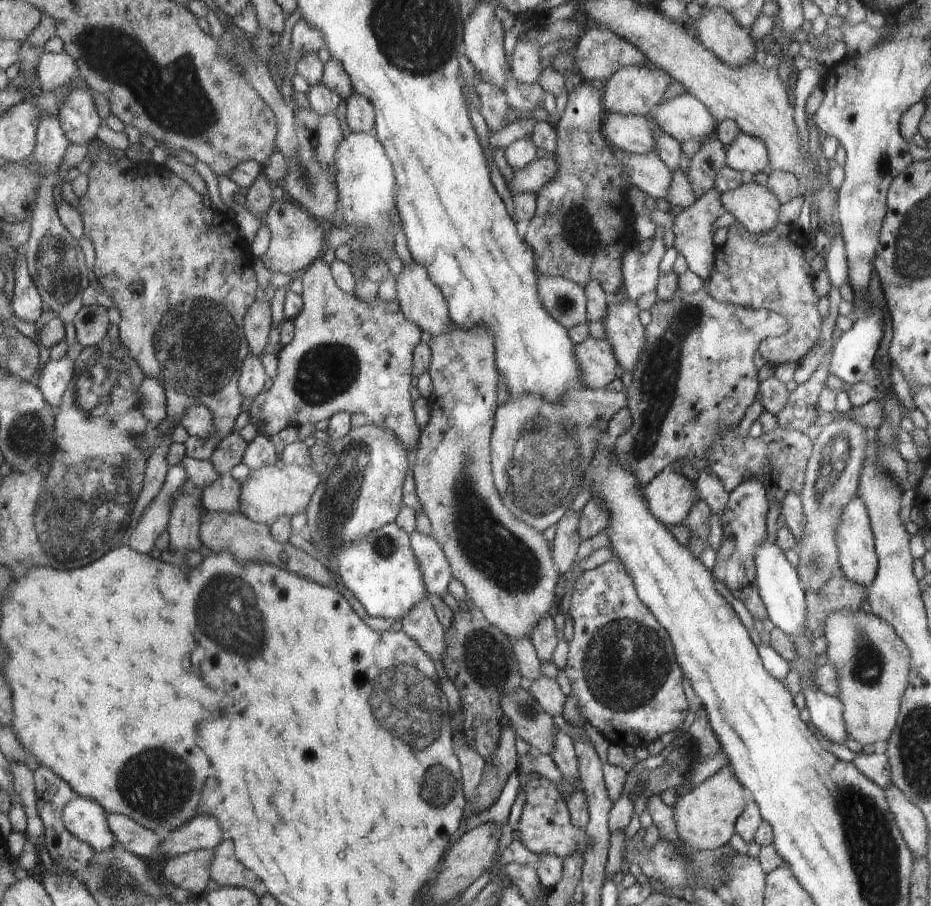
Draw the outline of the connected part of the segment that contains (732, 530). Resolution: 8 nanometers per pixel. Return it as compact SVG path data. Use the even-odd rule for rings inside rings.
M746 477L729 494L726 510L720 516L722 519L723 538L722 546L716 557L715 573L717 580L722 581L731 591L733 596L744 603L750 614L758 619L767 618L767 609L756 582L756 552L762 546L766 534L766 488L758 477Z

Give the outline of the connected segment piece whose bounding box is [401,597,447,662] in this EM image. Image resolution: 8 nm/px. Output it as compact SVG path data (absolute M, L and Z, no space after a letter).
M427 597L419 600L412 611L408 611L402 620L403 631L415 640L432 660L441 660L447 646L445 628L435 615L433 606Z

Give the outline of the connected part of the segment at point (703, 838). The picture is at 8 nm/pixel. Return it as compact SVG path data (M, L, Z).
M727 764L702 784L693 786L683 796L677 796L674 806L675 827L681 842L694 853L713 851L728 846L735 833L735 824L743 814L747 804L744 801L742 786L730 774Z

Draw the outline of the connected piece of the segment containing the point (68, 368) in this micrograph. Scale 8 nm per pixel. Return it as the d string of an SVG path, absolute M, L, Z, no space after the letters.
M67 355L57 361L48 361L43 368L41 381L39 382L41 391L46 400L59 409L69 388L74 384L77 364L76 361Z

